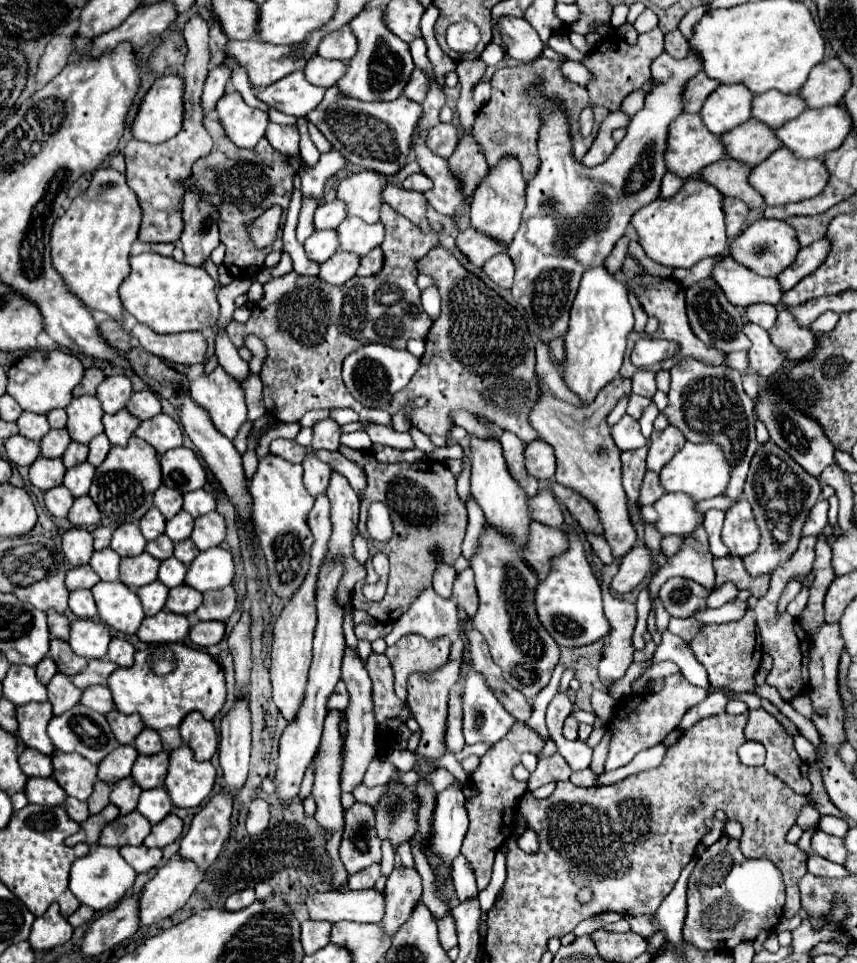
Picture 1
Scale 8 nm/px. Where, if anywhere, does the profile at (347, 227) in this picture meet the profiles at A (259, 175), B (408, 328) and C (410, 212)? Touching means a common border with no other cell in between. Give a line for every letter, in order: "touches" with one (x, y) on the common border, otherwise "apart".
A: apart
B: touches (384, 232)
C: apart

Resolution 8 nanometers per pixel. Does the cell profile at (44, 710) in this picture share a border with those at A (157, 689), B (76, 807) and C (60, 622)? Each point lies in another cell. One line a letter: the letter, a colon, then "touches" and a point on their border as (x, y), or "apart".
A: apart
B: apart
C: apart

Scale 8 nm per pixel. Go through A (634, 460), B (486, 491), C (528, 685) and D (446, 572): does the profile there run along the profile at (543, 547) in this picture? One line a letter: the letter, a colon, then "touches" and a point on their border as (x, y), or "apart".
A: apart
B: touches (527, 533)
C: touches (527, 563)
D: apart

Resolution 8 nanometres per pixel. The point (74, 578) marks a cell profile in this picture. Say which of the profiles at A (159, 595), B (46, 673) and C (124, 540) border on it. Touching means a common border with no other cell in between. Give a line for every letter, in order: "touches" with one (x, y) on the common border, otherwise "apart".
A: apart
B: apart
C: apart

